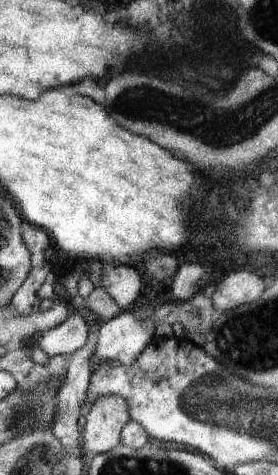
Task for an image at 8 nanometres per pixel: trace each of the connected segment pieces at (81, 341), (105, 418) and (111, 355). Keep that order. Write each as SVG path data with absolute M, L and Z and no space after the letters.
M75 311L66 322L43 332L38 338L38 346L49 356L70 356L84 348L88 342L88 325Z
M100 396L89 406L81 436L86 458L106 454L121 443L122 428L131 420L128 404L118 396Z
M123 310L102 324L90 366L95 368L101 362L116 360L122 366L130 367L155 338L154 333L152 320L138 318L131 310Z

